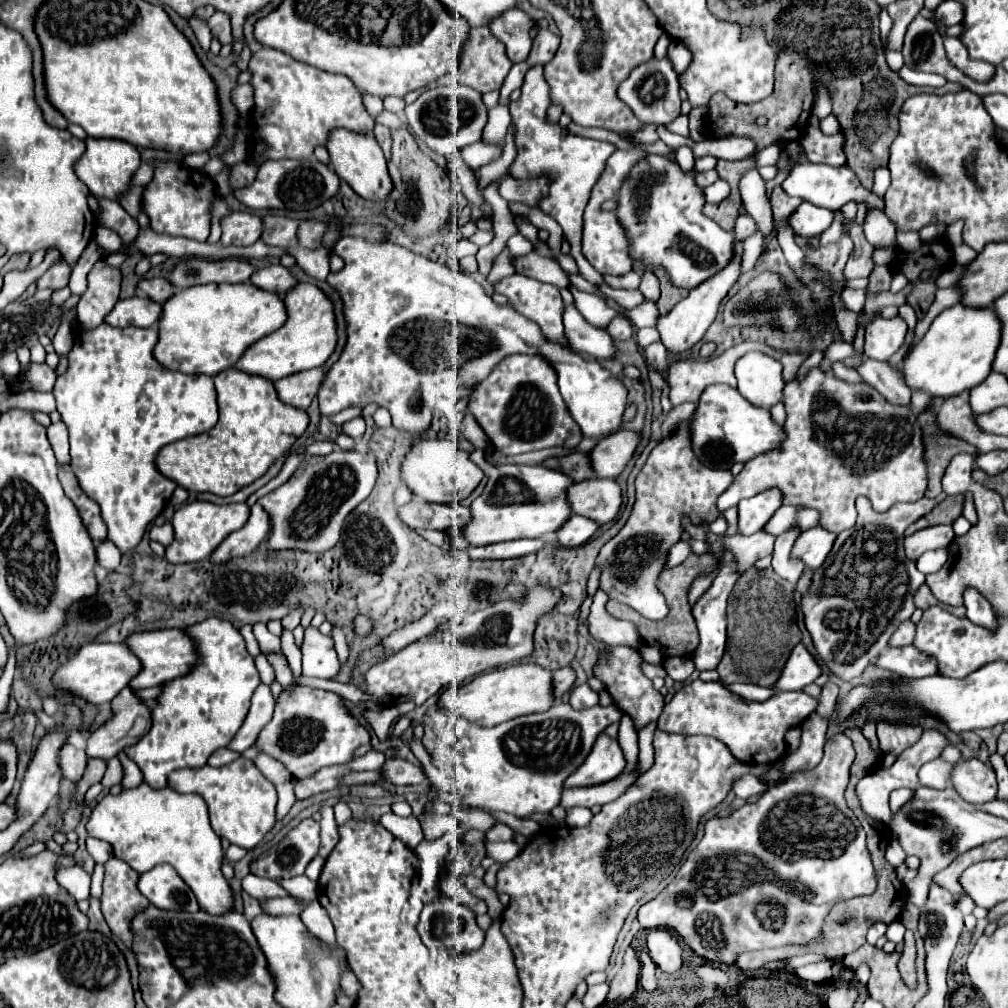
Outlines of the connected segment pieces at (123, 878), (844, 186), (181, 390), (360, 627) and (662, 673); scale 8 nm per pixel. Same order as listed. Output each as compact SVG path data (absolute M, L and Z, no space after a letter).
M120 859L104 863L102 913L110 931L128 947L134 947L132 919L144 911L150 901L136 887L138 873Z
M810 161L796 165L790 171L790 175L784 179L782 189L790 197L800 197L802 201L808 201L816 207L824 207L824 209L832 209L832 211L838 211L848 201L866 201L866 197L870 195L870 191L866 191L858 183L858 177L846 165L828 167L828 165L816 165L816 163L810 163Z
M102 323L100 329L92 329L92 333L74 333L74 347L68 353L68 371L56 379L52 391L58 413L70 433L72 473L82 491L100 505L102 519L108 527L108 539L116 543L122 553L140 543L146 527L162 513L176 489L174 481L158 473L154 465L156 453L168 443L212 429L218 421L214 379L210 375L186 375L164 369L152 357L156 341L156 327L116 329Z
M360 613L354 617L354 633L358 637L366 637L370 633L370 629L372 629L372 619L368 615Z
M643 662L641 668L645 676L651 680L656 677L666 677L666 671L662 665L652 665L650 663Z

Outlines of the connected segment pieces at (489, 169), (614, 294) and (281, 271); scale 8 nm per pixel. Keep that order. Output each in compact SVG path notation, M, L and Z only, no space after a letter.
M511 123L507 131L506 143L502 157L484 167L481 167L477 171L479 176L477 184L479 192L482 192L492 181L505 175L516 155L517 149L514 142L514 126L513 123Z
M606 283L600 285L600 291L606 295L606 297L612 297L618 305L622 305L624 309L634 309L638 307L640 303L644 303L644 297L640 291L624 291L624 289L610 289Z
M268 265L264 269L258 269L252 273L250 283L256 285L258 289L264 291L272 291L278 293L280 297L284 297L284 293L288 293L288 289L292 289L292 285L296 285L296 279L290 275L290 271L286 267L278 265Z

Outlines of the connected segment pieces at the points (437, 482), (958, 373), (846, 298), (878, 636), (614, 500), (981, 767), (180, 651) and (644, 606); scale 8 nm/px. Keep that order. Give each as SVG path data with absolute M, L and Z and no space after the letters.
M420 439L406 453L400 469L402 481L408 489L428 503L450 504L466 499L472 489L482 481L482 469L470 459L470 453L462 451L454 439Z
M954 305L942 311L926 335L902 359L900 373L912 391L926 391L930 397L954 397L976 387L990 373L992 357L1000 343L1000 321L992 307L970 309Z
M844 289L840 297L842 297L844 305L848 305L848 309L852 309L854 313L860 313L864 307L864 301L866 301L864 289Z
M942 493L938 499L922 497L916 503L896 503L884 513L876 513L866 497L856 499L856 509L858 509L856 525L842 531L836 537L832 551L828 553L824 565L814 571L812 583L800 601L804 613L804 625L812 637L812 643L816 647L816 657L822 669L828 669L832 675L836 675L842 681L852 681L860 677L866 665L870 663L870 659L884 651L896 623L910 619L910 615L916 609L914 593L924 583L924 575L916 569L916 561L910 561L904 553L904 531L910 523L920 519L924 513L930 513L934 505L938 505L944 497L946 495Z
M586 479L568 487L566 499L576 515L588 517L598 525L612 521L622 505L620 487L612 479Z
M978 757L962 759L954 765L950 785L964 801L982 805L996 797L996 775L994 769L982 763Z
M160 629L160 631L132 633L132 635L126 637L124 643L142 663L140 673L128 683L130 689L144 689L144 687L164 685L164 683L172 681L174 677L180 677L180 675L188 673L188 669L196 663L194 643L184 635L182 629Z
M686 425L660 441L636 477L636 501L626 525L600 549L596 559L596 565L602 567L600 587L608 597L634 607L648 619L664 619L668 605L654 581L664 569L670 545L680 539L680 515L686 513L694 525L702 519L714 521L720 515L714 505L716 497L728 489L732 479L730 469L710 469L696 459L688 445Z

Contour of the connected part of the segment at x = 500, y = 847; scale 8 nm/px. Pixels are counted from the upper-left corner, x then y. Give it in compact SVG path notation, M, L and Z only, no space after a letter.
M506 841L506 843L492 843L488 851L494 861L510 861L520 853L520 847L512 841Z

